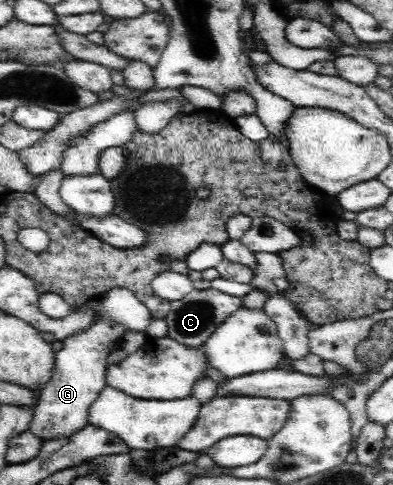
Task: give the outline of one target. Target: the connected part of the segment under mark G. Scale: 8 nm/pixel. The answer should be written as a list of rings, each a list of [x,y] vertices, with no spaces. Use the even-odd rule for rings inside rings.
[[[96,319],[87,331],[70,336],[64,341],[64,348],[56,353],[54,370],[50,382],[37,397],[32,420],[28,430],[44,441],[71,437],[89,424],[89,410],[101,390],[107,386],[105,381],[106,360],[112,348],[126,329],[120,325],[110,325],[110,321]]]

